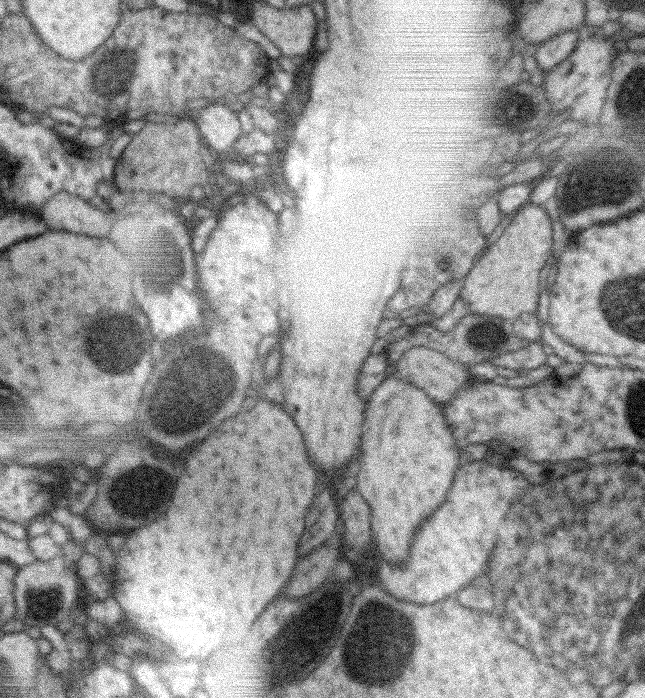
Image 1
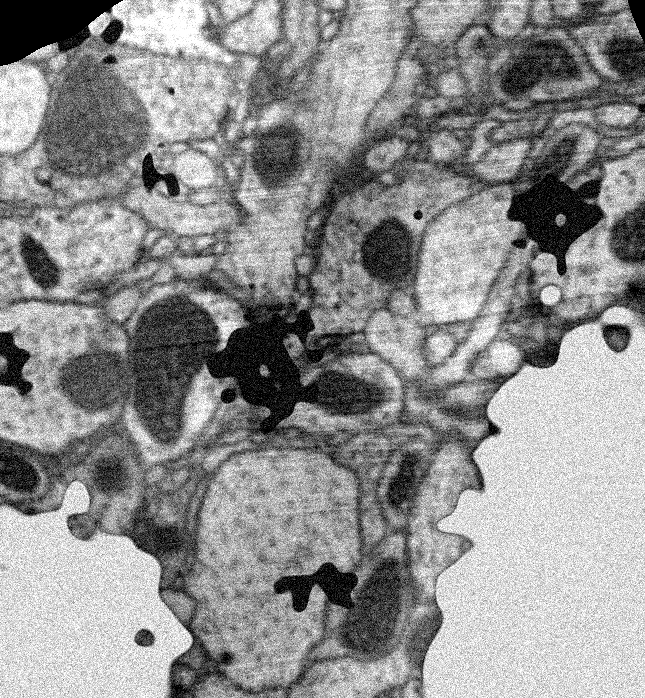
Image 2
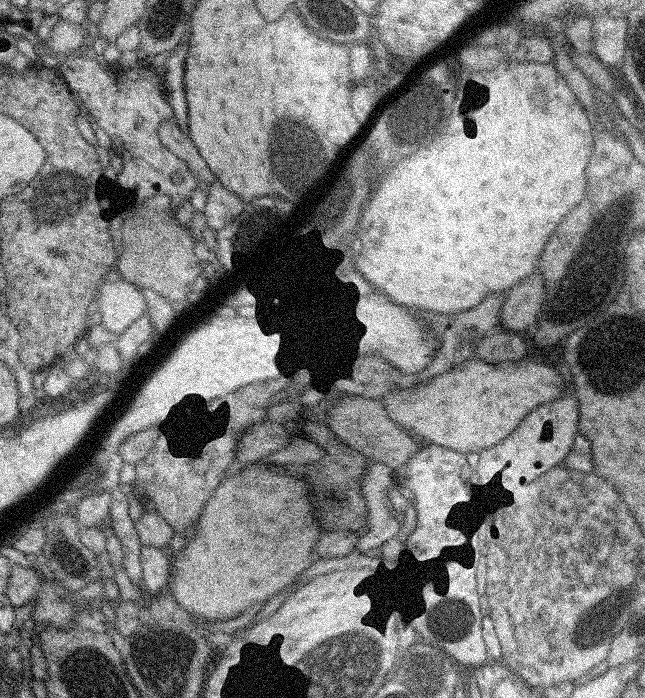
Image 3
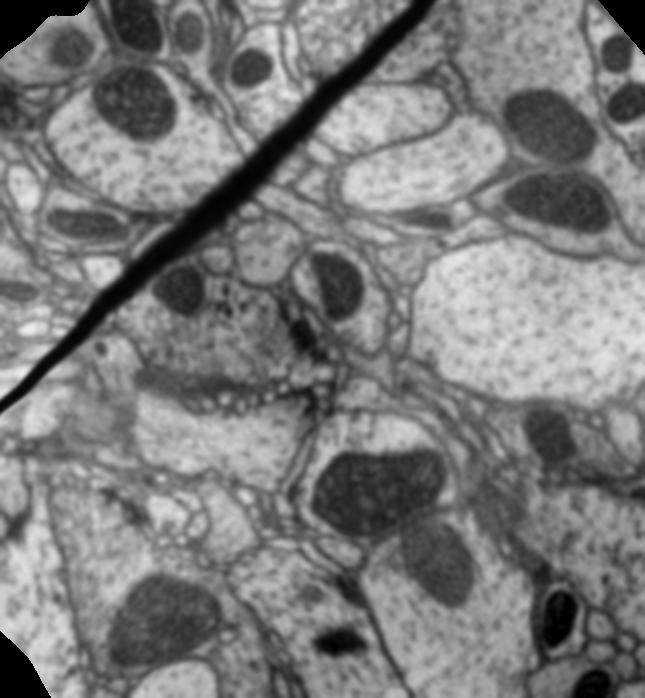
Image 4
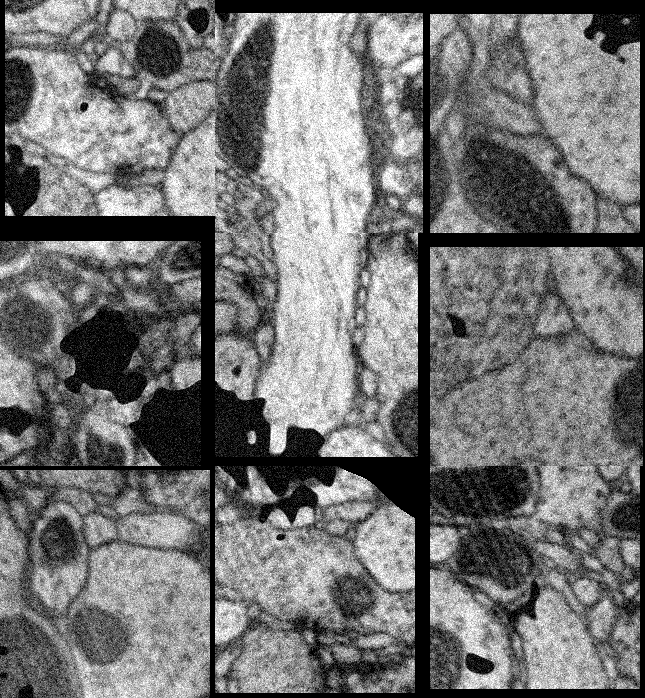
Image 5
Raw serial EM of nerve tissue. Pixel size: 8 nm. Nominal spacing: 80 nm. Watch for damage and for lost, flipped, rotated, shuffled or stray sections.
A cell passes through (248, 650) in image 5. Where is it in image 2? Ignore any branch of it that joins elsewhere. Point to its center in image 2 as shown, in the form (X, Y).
(187, 218)

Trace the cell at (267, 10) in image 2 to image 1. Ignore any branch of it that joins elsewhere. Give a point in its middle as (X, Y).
(291, 32)

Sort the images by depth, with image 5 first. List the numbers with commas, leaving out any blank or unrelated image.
5, 1, 3, 4, 2

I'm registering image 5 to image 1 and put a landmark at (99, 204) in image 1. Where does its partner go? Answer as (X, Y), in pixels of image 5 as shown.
(131, 514)

